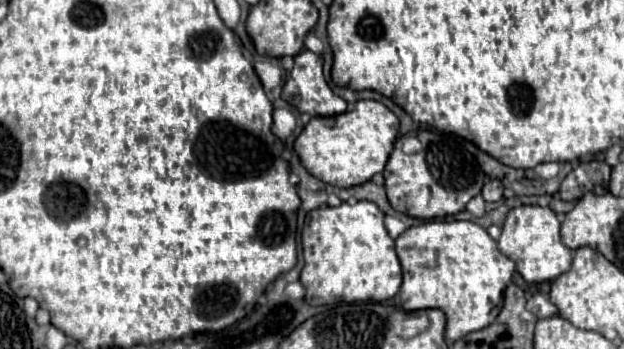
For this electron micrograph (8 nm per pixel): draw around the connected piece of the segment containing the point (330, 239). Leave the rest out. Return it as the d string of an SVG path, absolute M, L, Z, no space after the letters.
M347 201L339 207L319 207L307 213L301 243L305 267L301 271L301 283L305 285L305 301L309 305L331 305L341 302L382 302L399 293L403 281L403 269L395 253L395 241L389 237L383 211L373 201Z

